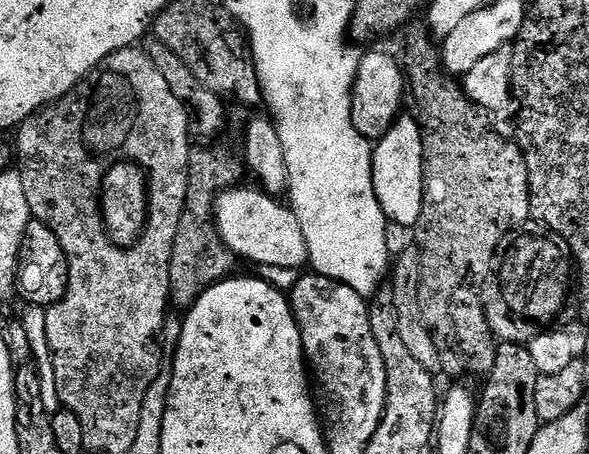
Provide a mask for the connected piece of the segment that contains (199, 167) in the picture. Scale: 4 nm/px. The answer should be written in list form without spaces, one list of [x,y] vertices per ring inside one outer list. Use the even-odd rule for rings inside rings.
[[[197,147],[188,160],[186,206],[182,210],[182,222],[178,222],[178,234],[174,234],[174,250],[170,258],[170,304],[173,309],[191,308],[206,289],[219,280],[229,279],[233,275],[232,267],[238,264],[238,257],[222,242],[214,223],[217,195],[241,183],[242,160],[237,153],[236,156],[220,148]]]

